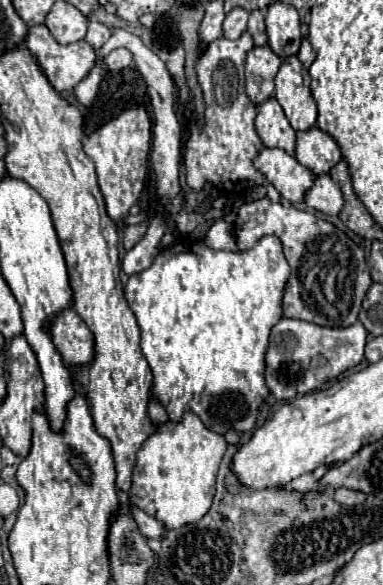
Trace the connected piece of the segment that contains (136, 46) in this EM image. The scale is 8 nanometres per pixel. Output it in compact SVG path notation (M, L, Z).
M113 29L111 39L97 51L97 55L101 59L105 59L113 49L117 47L127 47L133 57L135 57L135 65L139 69L139 73L145 79L147 85L147 93L151 97L151 105L153 105L153 151L151 151L151 163L153 163L153 171L157 175L157 193L163 199L165 207L169 211L179 211L183 205L183 199L179 197L181 187L179 187L179 159L181 159L181 127L179 121L175 117L175 83L167 71L167 67L163 65L163 61L151 51L147 49L139 37L135 37L133 33L125 31L125 29Z

